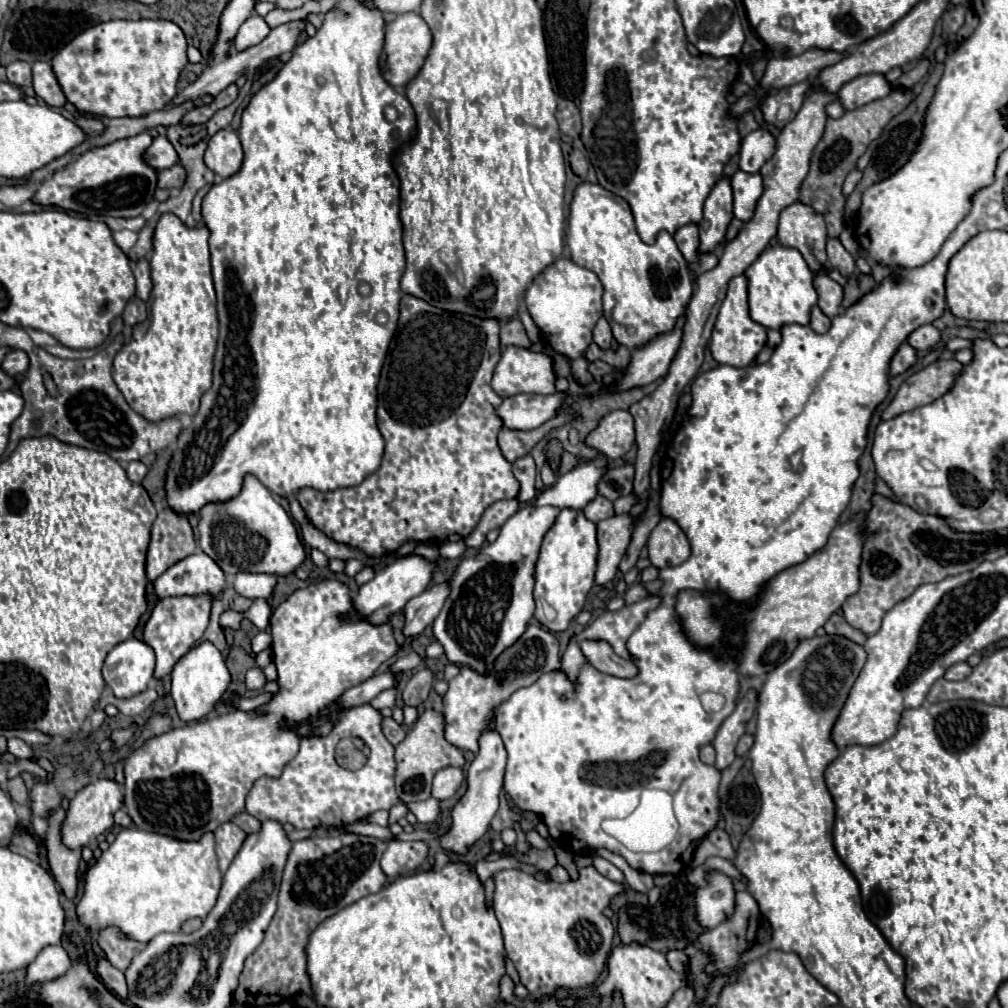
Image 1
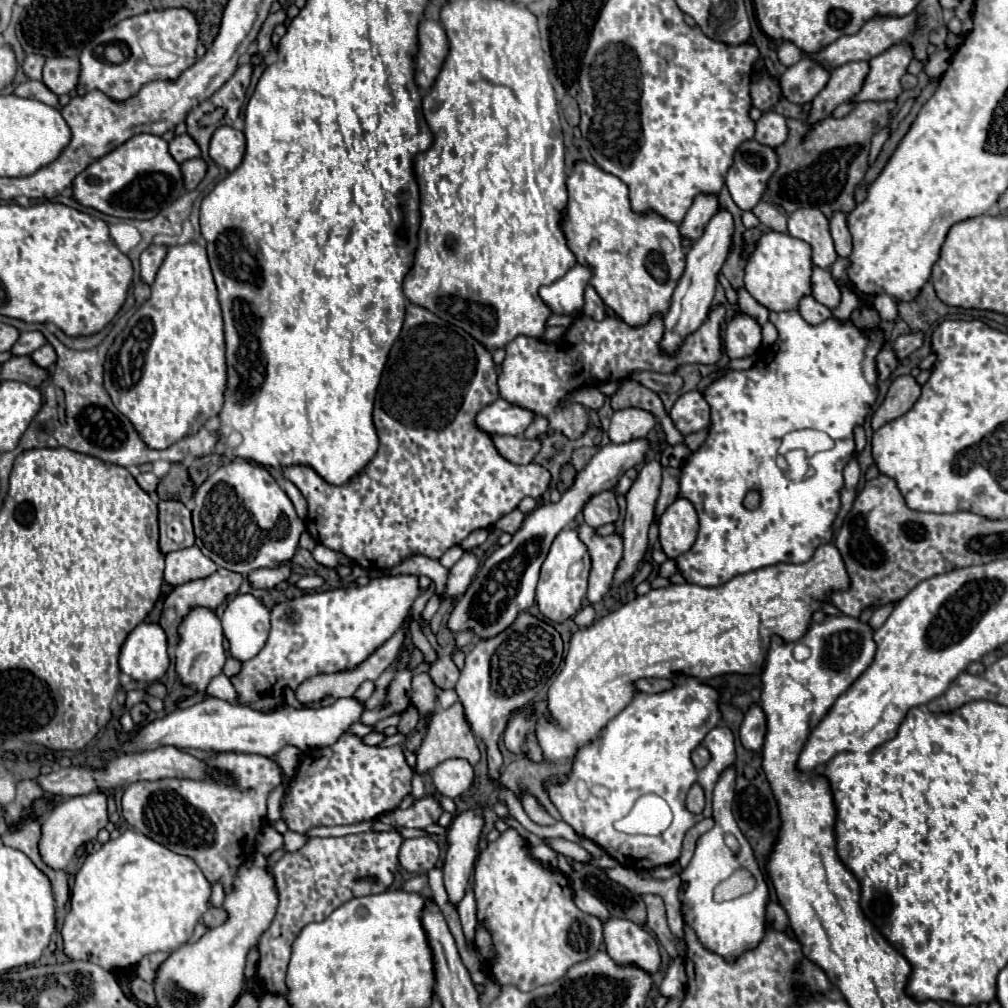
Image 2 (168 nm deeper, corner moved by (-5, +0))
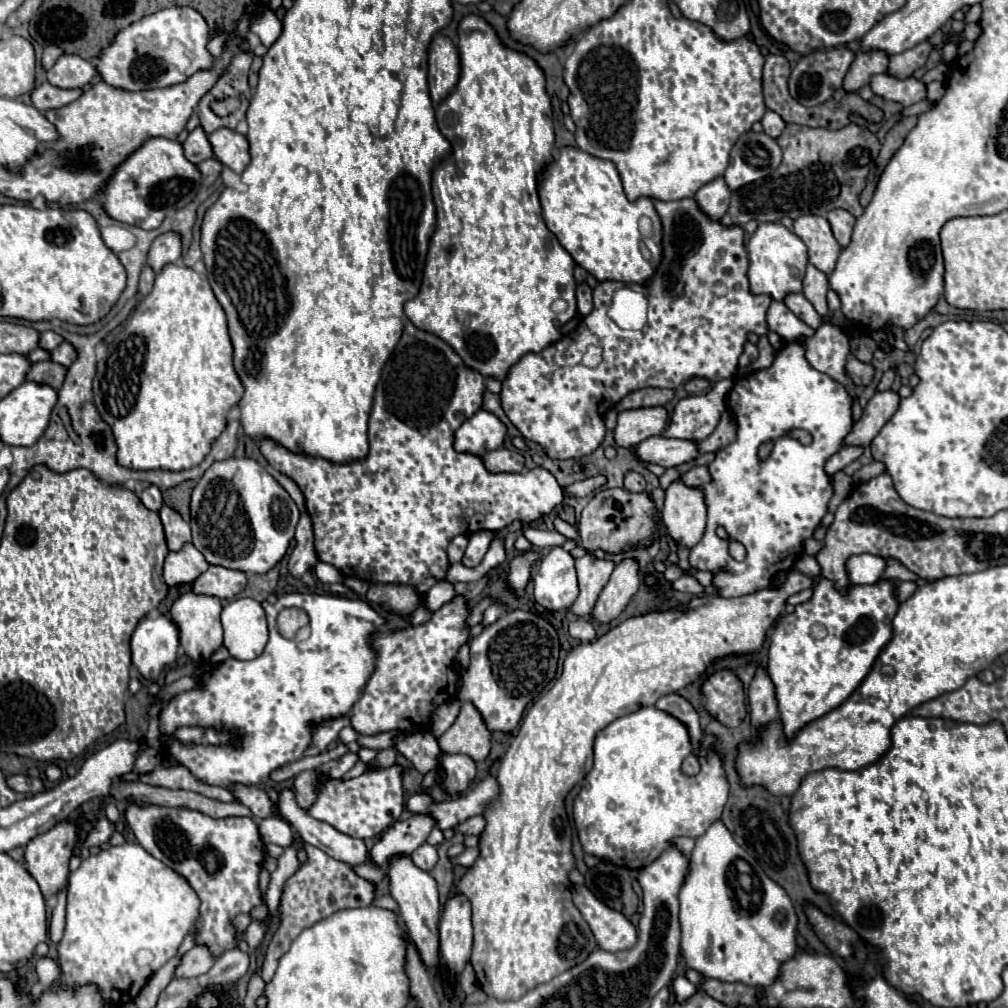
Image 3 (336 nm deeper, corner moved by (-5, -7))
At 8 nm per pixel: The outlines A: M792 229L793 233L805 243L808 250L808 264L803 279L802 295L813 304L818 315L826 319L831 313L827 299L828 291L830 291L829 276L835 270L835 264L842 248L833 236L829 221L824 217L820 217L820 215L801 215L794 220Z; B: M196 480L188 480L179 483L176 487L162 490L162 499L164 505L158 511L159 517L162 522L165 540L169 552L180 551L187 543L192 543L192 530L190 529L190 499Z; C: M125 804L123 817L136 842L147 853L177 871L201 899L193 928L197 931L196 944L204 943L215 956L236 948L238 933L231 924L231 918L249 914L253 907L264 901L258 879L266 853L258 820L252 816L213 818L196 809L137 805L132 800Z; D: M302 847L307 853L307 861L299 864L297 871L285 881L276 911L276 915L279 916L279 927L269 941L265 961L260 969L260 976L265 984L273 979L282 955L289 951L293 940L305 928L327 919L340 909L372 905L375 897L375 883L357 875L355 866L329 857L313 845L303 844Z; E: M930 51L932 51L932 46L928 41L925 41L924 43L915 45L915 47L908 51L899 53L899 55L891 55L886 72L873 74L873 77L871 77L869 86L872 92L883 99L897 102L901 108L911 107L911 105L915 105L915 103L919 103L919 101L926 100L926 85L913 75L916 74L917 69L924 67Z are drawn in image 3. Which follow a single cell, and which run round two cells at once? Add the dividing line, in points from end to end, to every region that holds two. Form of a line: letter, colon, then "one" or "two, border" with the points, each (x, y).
A: two, border (808, 264), (812, 264), (828, 277)
B: two, border (164, 505), (171, 506), (188, 523)
C: one
D: one
E: two, border (885, 72), (901, 79), (912, 76)

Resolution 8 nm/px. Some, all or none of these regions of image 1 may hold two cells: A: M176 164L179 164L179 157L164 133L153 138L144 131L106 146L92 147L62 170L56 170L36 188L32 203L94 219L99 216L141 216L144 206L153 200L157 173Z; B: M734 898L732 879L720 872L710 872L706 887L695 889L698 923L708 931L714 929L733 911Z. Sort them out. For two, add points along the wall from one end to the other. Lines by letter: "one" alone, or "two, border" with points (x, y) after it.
A: two, border (153, 138), (142, 152), (142, 159), (157, 172)
B: one

